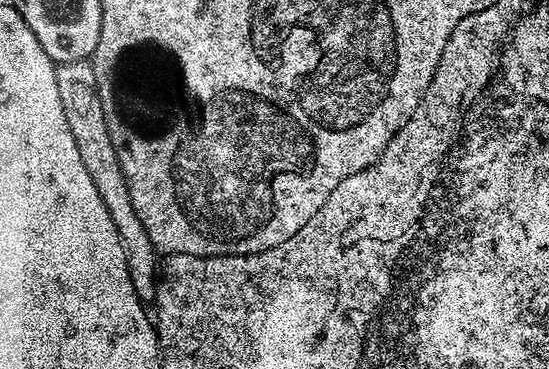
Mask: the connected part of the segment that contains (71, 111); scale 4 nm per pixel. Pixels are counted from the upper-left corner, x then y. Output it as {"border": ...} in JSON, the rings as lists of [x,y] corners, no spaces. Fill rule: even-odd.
{"border":[[[79,60],[69,64],[56,64],[56,77],[58,78],[58,94],[62,94],[66,122],[76,139],[78,154],[82,162],[86,162],[86,170],[90,170],[90,178],[94,178],[94,186],[98,186],[98,194],[114,222],[114,230],[118,230],[118,238],[122,242],[122,254],[126,254],[126,266],[130,270],[130,282],[134,282],[134,290],[140,300],[155,301],[158,283],[158,253],[154,242],[150,242],[150,234],[146,234],[130,202],[128,183],[122,174],[112,139],[108,133],[106,118],[102,110],[102,98],[98,94],[98,82],[94,78],[91,63],[88,60]]]}

